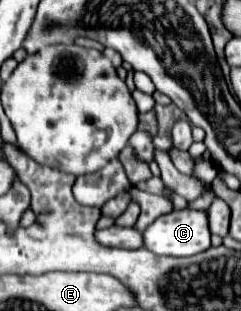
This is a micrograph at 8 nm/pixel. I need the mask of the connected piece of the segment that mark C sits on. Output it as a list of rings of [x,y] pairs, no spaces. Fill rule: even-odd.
[[[181,209],[157,217],[145,231],[145,249],[155,255],[191,257],[211,247],[207,211]]]

